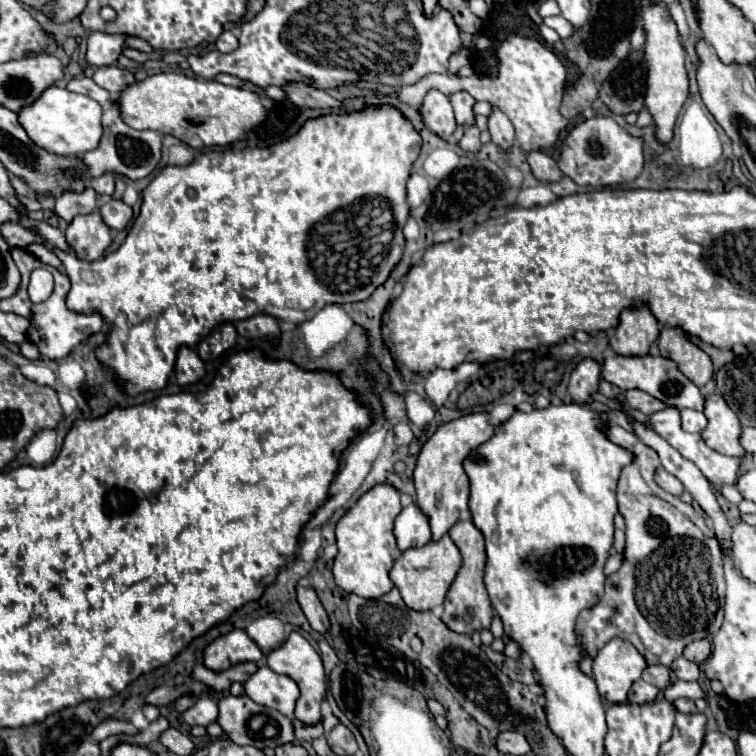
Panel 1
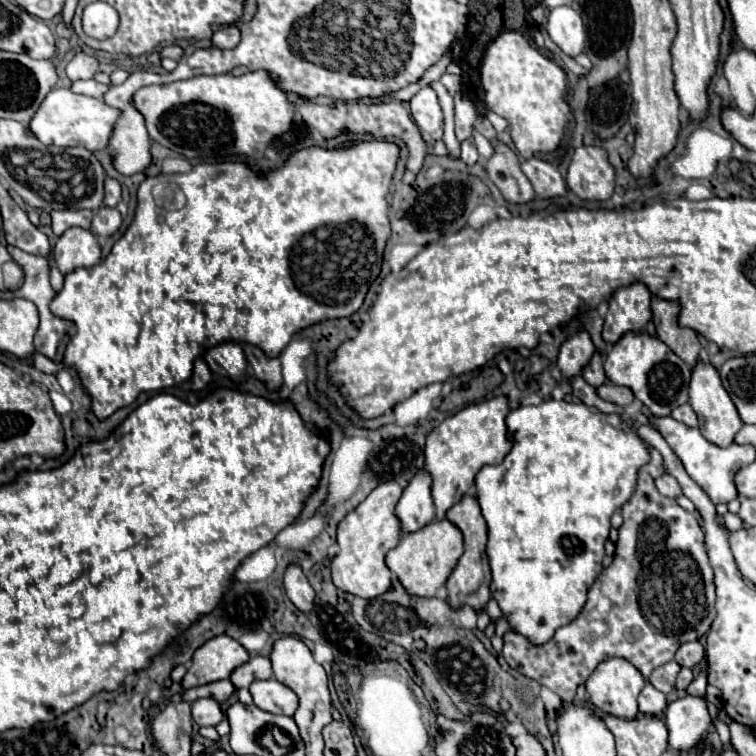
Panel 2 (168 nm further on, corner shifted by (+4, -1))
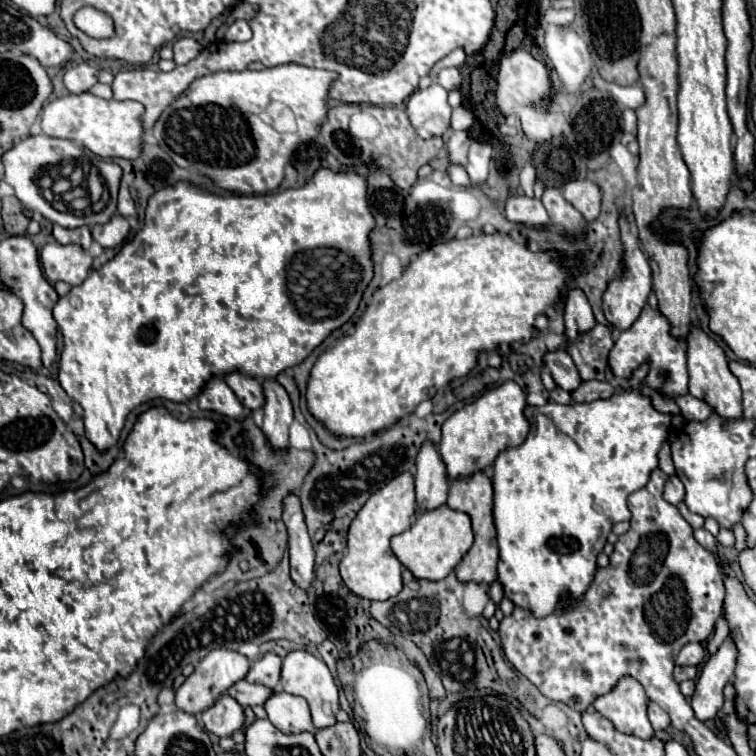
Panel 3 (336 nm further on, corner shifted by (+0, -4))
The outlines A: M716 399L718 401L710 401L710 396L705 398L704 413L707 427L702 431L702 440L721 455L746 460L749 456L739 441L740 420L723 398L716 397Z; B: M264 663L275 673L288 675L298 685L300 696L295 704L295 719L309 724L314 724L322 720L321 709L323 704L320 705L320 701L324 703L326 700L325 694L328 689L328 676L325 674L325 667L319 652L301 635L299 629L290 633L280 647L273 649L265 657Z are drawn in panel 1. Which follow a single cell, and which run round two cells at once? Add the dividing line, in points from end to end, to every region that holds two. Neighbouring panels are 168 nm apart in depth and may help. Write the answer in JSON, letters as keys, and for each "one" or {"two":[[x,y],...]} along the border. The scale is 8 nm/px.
{"A":"one","B":"one"}

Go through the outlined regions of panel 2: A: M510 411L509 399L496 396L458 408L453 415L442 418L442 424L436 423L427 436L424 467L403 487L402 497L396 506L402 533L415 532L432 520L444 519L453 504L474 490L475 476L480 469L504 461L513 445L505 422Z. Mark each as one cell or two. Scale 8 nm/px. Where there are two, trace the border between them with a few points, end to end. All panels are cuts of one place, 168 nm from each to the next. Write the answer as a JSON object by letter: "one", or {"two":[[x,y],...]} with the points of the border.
{"A":{"two":[[422,467],[431,477],[431,496],[435,507],[435,518]]}}

